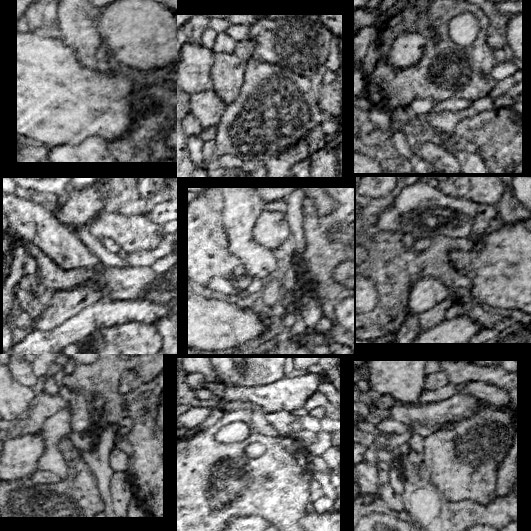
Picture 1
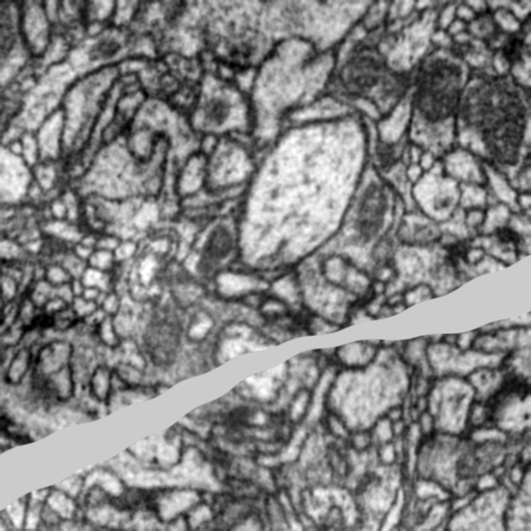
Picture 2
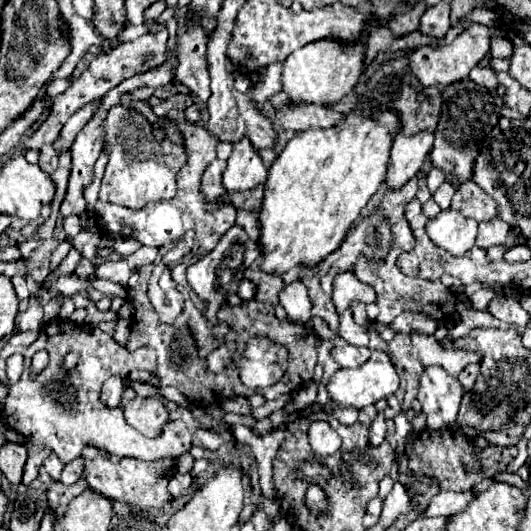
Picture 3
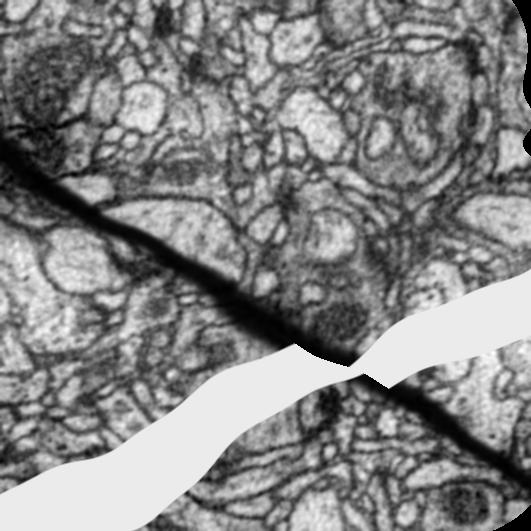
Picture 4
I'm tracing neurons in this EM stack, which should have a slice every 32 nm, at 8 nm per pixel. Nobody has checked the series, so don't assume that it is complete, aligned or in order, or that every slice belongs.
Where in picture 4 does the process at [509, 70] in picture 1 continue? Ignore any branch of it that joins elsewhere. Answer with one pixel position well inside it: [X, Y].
[353, 82]

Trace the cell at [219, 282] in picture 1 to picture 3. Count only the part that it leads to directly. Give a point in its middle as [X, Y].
[179, 485]

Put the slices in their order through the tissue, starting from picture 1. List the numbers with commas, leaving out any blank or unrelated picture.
1, 3, 4, 2

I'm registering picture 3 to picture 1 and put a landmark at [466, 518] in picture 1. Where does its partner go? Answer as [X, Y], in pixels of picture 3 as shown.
[194, 185]

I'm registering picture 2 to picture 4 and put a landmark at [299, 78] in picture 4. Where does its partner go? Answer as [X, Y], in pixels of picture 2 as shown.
[416, 392]

